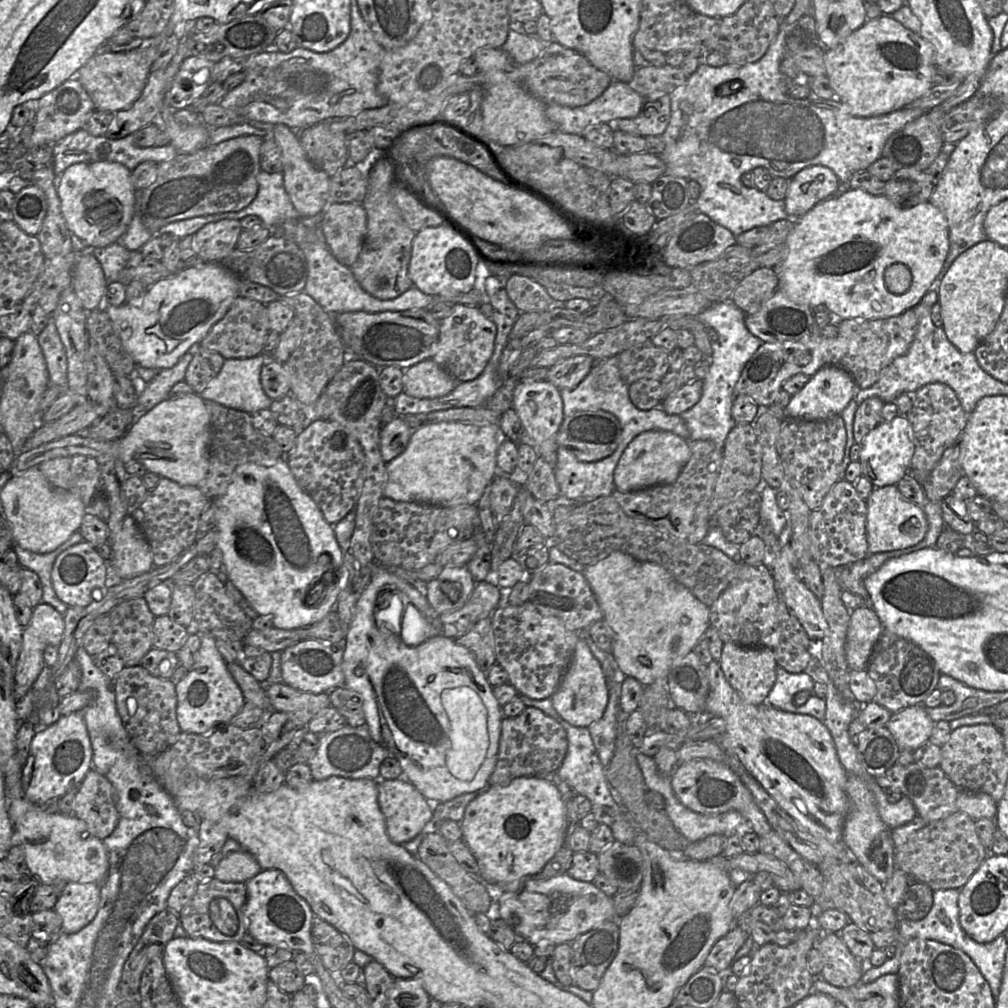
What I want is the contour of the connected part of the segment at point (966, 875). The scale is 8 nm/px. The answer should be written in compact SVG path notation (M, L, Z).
M957 811L913 833L905 844L895 849L895 863L911 878L927 884L934 891L961 889L988 855L976 833L975 820Z

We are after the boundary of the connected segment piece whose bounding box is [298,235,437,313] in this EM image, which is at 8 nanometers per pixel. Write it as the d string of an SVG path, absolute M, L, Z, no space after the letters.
M323 235L317 241L300 243L303 251L308 275L303 292L311 296L327 313L341 313L351 311L383 312L403 311L410 309L427 309L435 301L437 295L428 295L417 287L411 286L396 298L389 300L378 299L365 291L355 279L350 267L341 264L329 250Z

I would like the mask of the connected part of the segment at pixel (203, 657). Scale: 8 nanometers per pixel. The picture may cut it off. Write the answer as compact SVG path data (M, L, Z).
M208 634L201 635L201 647L196 655L193 669L176 684L177 721L181 731L207 734L218 726L228 725L243 708L246 700L241 688L228 670L216 646L216 639Z

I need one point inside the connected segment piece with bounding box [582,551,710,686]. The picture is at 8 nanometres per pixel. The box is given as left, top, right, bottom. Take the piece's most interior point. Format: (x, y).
(654, 619)

